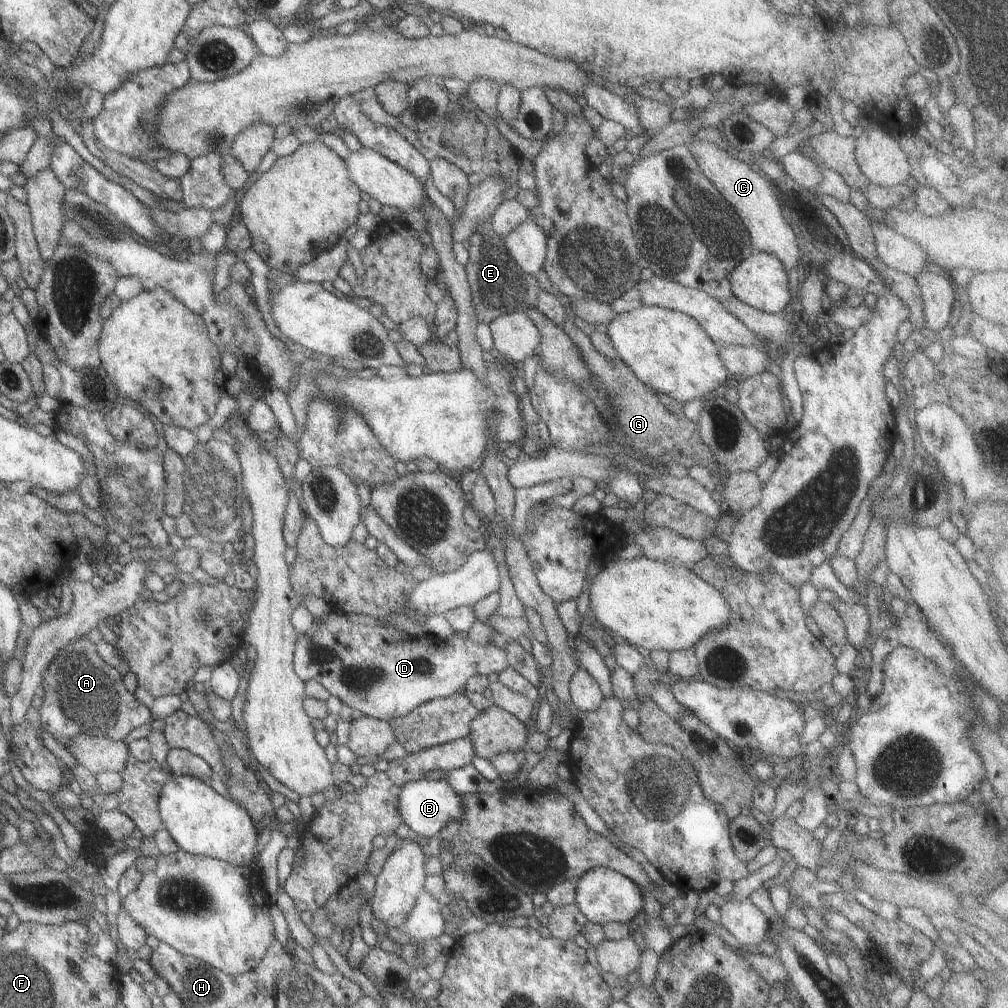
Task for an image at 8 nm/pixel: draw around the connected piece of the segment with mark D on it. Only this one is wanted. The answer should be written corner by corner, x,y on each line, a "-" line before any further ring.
340,613
322,618
324,621
319,625
317,632
308,629
303,635
298,636
292,655
293,674
303,683
317,682
330,696
347,705
354,714
366,715
381,721
405,716
423,702
462,691
465,682
471,676
487,676
490,673
499,673
507,667
505,652
501,648
474,644
456,634
452,634
446,640
439,640
426,632
417,636
407,636
390,626
353,624

